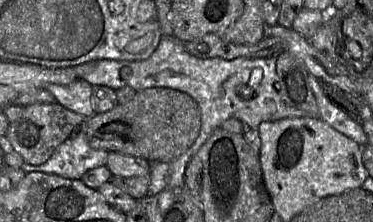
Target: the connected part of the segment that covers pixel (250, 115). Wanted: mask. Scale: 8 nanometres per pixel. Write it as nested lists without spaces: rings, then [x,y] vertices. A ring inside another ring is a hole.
[[[162,35],[159,44],[152,55],[140,61],[95,60],[75,66],[75,74],[78,79],[86,80],[90,85],[103,85],[113,90],[125,86],[132,87],[137,92],[154,87],[167,87],[189,94],[199,105],[202,113],[202,125],[197,141],[183,153],[177,160],[171,163],[151,161],[150,166],[150,195],[166,189],[181,189],[184,187],[185,171],[190,160],[199,151],[211,134],[229,118],[240,120],[246,128],[258,129],[262,122],[273,122],[285,118],[304,117],[304,113],[287,105],[280,97],[276,89],[276,57],[247,58],[237,57],[227,60],[219,57],[198,58],[191,55],[185,48],[183,41],[173,35]],[[240,88],[249,91],[249,98],[243,98],[238,93]]]

